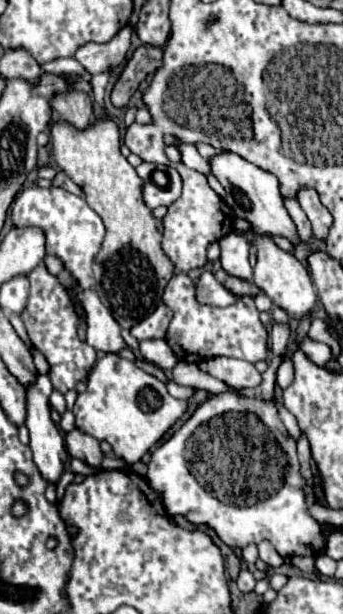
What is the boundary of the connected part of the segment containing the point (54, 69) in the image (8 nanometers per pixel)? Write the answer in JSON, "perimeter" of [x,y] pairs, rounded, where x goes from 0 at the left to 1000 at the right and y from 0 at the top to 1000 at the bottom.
{"perimeter":[[[163,94],[152,101],[140,101],[134,107],[122,107],[134,117],[152,121],[198,121],[198,124],[233,124],[233,130],[262,134],[268,124],[262,117],[245,114],[245,107],[233,107],[233,101],[222,101],[222,94]]]}

